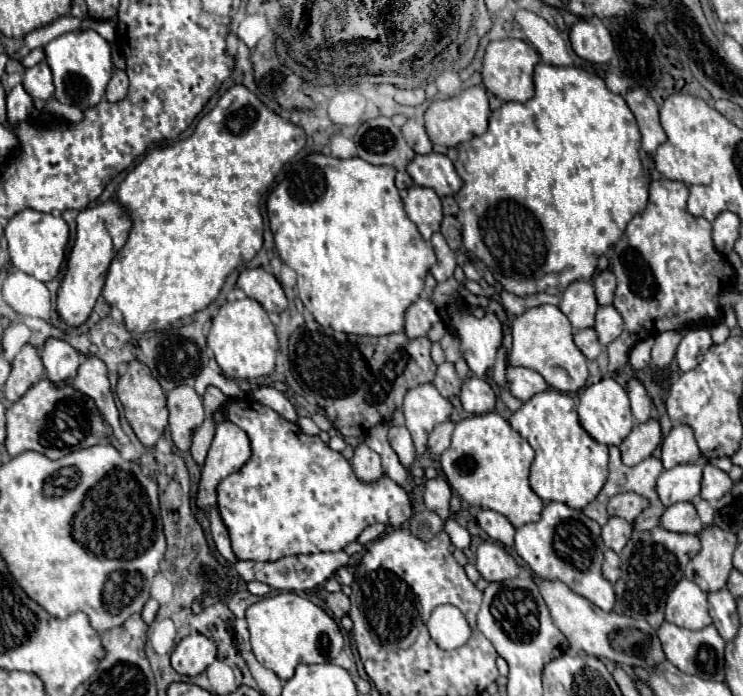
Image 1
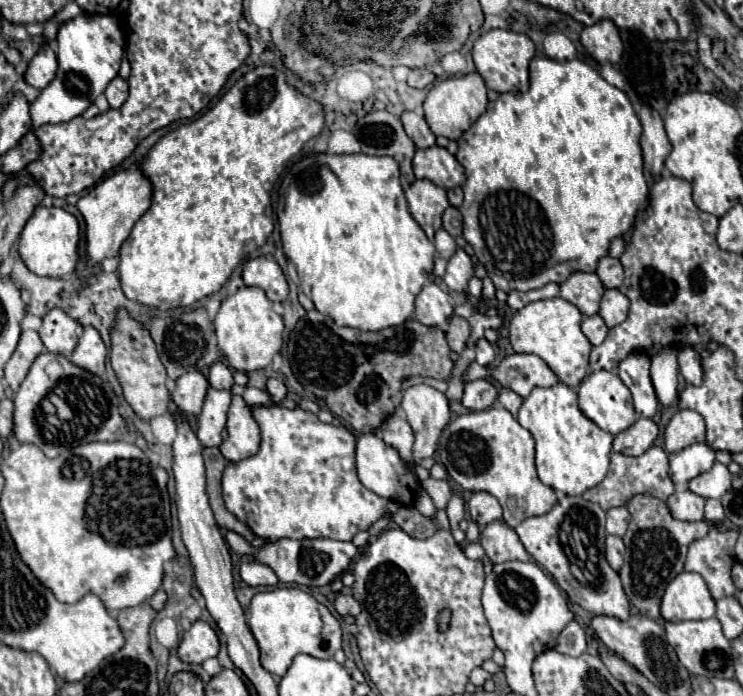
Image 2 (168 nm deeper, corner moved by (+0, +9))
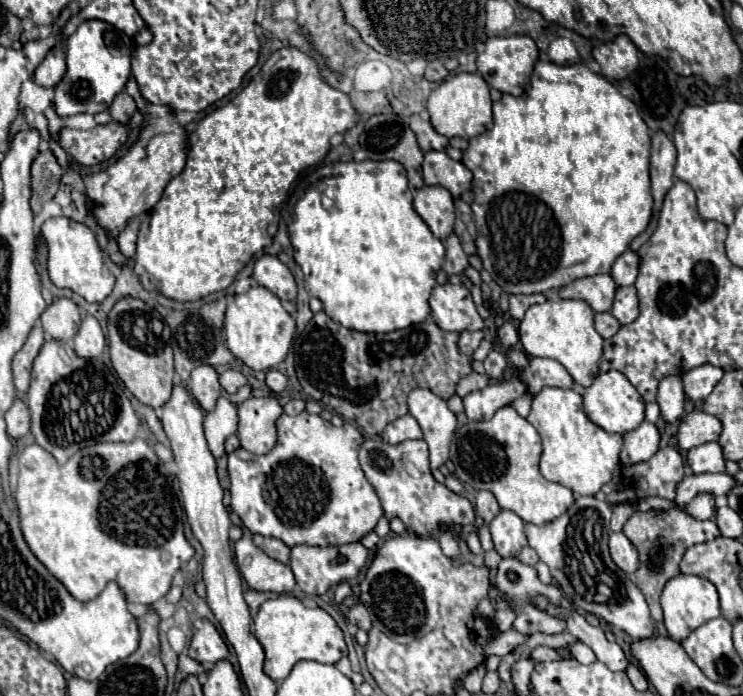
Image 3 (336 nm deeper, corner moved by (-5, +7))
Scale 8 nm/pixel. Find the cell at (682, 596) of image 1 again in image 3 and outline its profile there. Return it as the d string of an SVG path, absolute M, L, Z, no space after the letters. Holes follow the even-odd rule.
M680 574L672 580L668 580L662 594L660 594L660 604L664 610L664 624L666 624L668 636L676 642L682 642L692 632L692 630L682 630L680 622L686 622L688 628L698 628L704 622L720 616L720 602L718 602L716 586L708 580L704 580L700 576L692 576L692 574L688 574L688 576Z

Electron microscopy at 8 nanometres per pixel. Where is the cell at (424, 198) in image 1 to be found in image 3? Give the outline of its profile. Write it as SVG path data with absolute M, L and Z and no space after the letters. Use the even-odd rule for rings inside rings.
M424 186L416 192L414 210L428 224L432 234L444 242L454 228L454 200L446 188Z

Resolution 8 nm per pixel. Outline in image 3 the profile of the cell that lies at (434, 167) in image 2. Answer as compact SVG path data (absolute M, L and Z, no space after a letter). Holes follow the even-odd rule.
M430 150L424 154L424 184L428 186L442 186L454 198L460 198L464 190L470 188L472 172L462 164L452 160L446 152Z

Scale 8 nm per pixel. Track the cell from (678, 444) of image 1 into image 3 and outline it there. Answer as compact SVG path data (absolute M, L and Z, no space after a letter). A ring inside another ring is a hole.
M694 410L682 420L678 430L678 442L682 450L690 450L694 446L718 440L720 432L722 432L722 424L716 416L706 414L702 410Z

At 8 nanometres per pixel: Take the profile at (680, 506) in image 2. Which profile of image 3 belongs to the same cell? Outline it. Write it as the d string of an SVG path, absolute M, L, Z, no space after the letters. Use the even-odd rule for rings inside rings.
M698 494L686 508L684 508L690 516L698 518L698 520L708 520L712 518L712 514L716 512L716 504L714 504L714 496L712 494Z

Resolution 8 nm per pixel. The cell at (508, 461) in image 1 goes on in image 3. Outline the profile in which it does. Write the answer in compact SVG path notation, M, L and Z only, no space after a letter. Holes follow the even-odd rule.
M512 406L500 408L492 420L466 424L456 434L456 446L452 440L450 460L454 466L462 466L474 482L476 490L488 490L496 496L498 504L504 510L516 512L524 522L532 524L548 524L574 502L574 494L570 488L548 482L538 468L538 460L542 454L542 442L536 428L522 418Z

